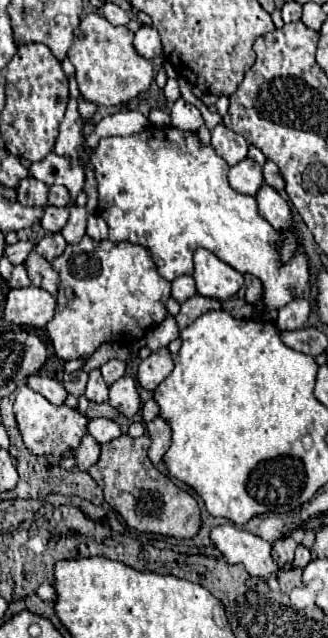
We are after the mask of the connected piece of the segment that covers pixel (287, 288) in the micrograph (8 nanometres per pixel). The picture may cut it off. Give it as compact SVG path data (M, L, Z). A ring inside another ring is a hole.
M145 126L141 132L131 136L109 136L99 142L91 152L89 164L93 168L99 192L99 214L109 226L109 240L113 244L129 242L149 248L159 274L165 280L175 280L183 274L193 272L193 254L197 248L207 248L217 254L219 260L233 266L237 272L255 274L263 282L263 292L269 308L281 308L295 296L309 290L309 260L305 250L299 248L297 256L281 264L277 260L275 242L279 232L259 216L257 202L253 196L239 194L227 182L229 164L215 154L211 144L203 144L197 132L179 130L175 126L157 128Z

